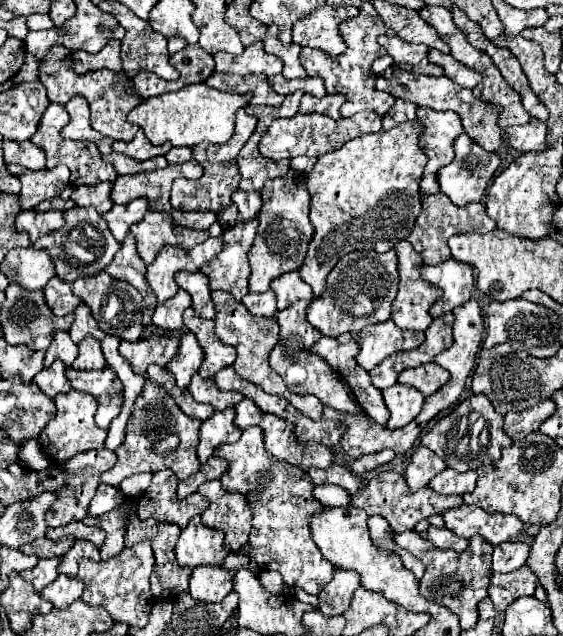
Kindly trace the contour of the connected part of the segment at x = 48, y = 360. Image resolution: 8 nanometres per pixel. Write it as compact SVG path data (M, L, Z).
M58 332L52 338L50 348L46 350L44 366L50 366L54 360L62 360L66 366L72 366L76 356L78 356L78 346L70 340L70 334L68 332Z

